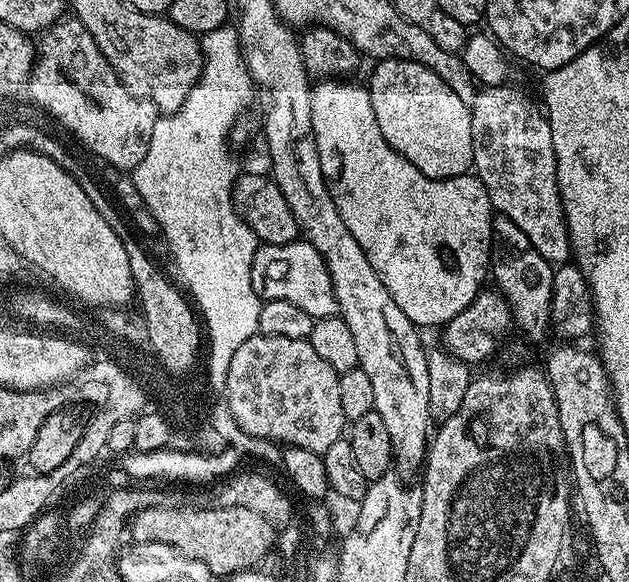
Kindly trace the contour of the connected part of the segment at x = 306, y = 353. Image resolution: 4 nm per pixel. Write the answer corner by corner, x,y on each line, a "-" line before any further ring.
260,334
247,338
247,342
235,350
235,358
231,358
223,391
223,403
231,410
235,422
239,422
242,430
255,438
272,440
278,446
323,454
335,446
337,440
342,439
347,428
339,395
339,373
319,355
308,339
275,338

